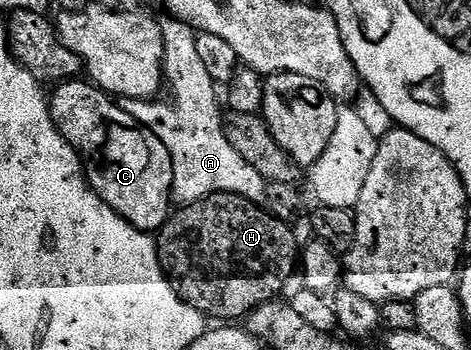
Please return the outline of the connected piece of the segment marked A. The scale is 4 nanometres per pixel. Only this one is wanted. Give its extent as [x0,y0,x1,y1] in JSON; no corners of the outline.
[121,19,268,203]

